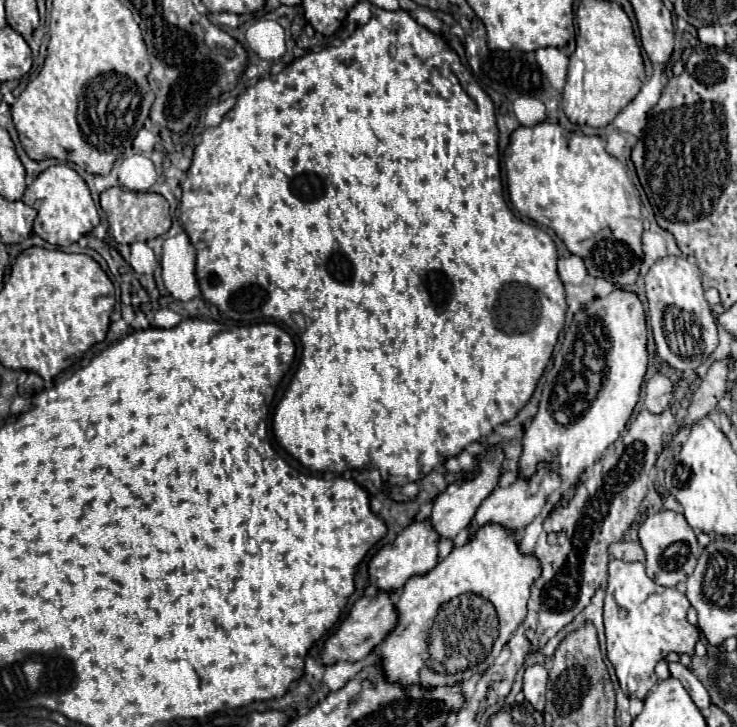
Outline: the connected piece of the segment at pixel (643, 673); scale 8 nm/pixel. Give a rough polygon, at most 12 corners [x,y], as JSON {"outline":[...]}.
{"outline":[[609,561],[607,659],[645,699],[655,665],[695,655],[689,601]]}

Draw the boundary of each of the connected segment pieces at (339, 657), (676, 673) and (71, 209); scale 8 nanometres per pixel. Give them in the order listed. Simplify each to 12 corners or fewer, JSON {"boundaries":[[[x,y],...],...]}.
{"boundaries":[[[391,593],[361,597],[321,663],[363,661],[397,627]],[[669,663],[671,677],[681,681],[699,709],[709,709],[707,689],[687,667]],[[67,165],[45,169],[21,201],[33,233],[69,247],[99,225],[89,187]]]}

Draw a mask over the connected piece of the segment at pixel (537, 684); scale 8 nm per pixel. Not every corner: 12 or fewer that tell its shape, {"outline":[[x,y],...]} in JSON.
{"outline":[[547,667],[525,669],[523,693],[537,711],[545,707]]}

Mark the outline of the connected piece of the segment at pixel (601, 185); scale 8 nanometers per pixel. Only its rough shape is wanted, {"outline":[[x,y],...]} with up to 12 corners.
{"outline":[[509,137],[513,207],[591,275],[637,279],[641,205],[603,137]]}

